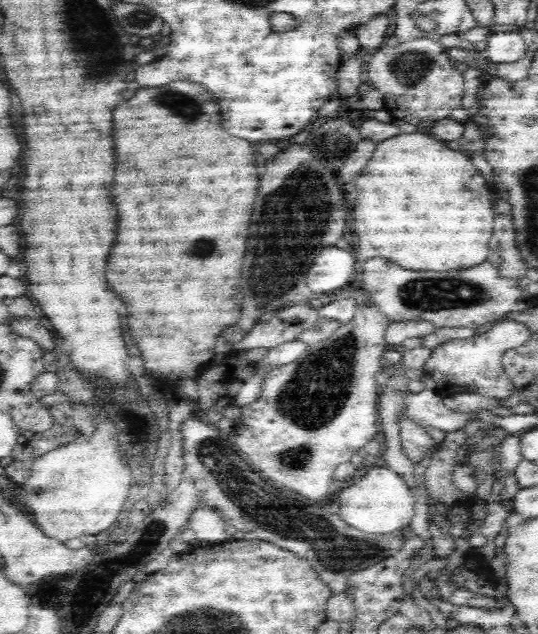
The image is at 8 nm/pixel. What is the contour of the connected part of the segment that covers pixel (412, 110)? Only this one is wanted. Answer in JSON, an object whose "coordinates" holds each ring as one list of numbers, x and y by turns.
{"coordinates":[[416,38,391,47,383,44,370,55,365,64,365,81,381,92,393,120,417,126,421,122,441,121,453,108,461,106,463,71,444,50,438,40]]}

